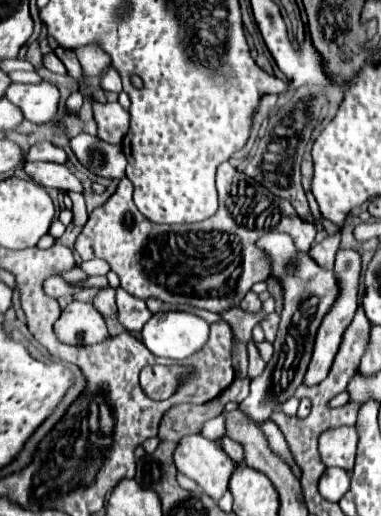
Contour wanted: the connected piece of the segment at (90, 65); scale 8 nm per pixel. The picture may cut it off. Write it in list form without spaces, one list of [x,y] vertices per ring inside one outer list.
[[[96,44],[92,46],[82,46],[78,50],[74,50],[74,54],[78,56],[80,60],[80,66],[82,66],[82,76],[84,78],[90,78],[90,76],[100,76],[100,72],[104,72],[106,64],[110,64],[110,56],[98,48]]]

